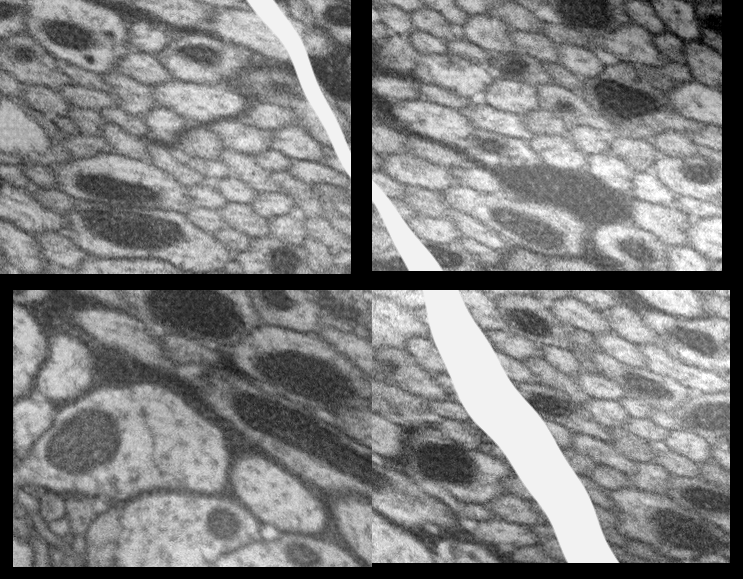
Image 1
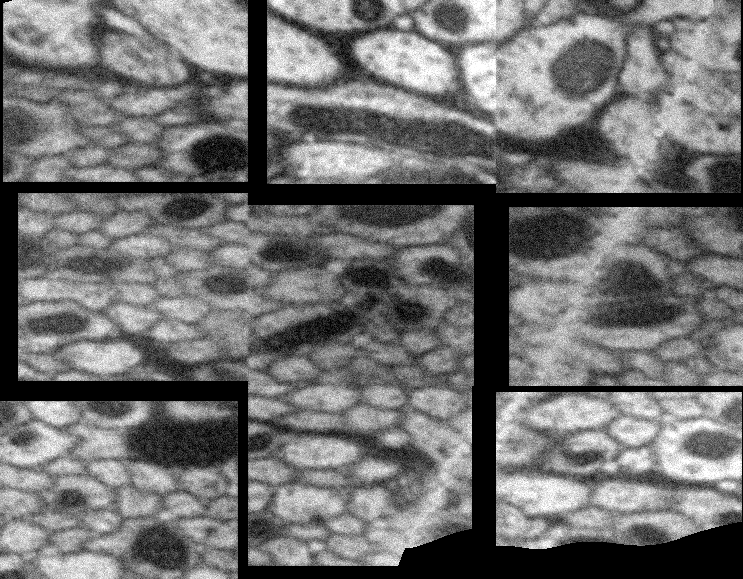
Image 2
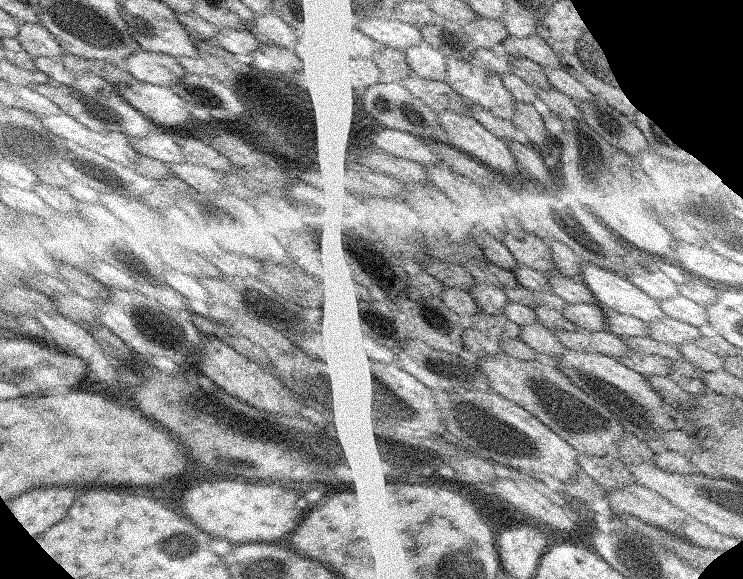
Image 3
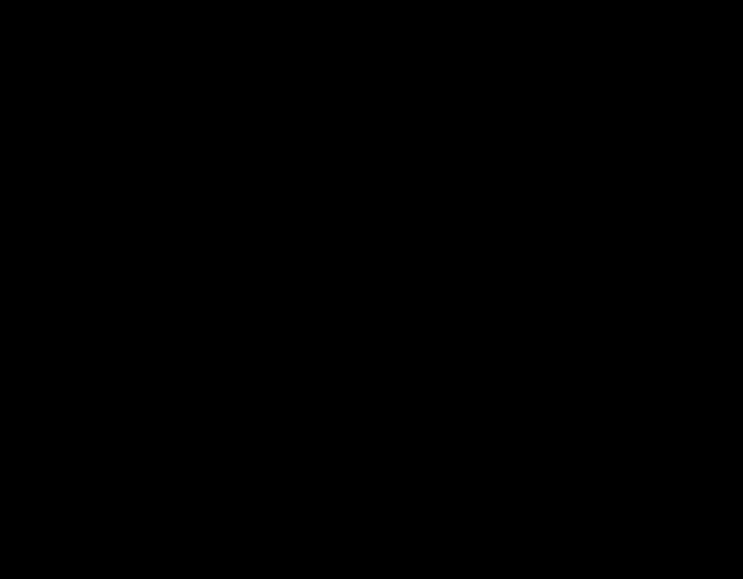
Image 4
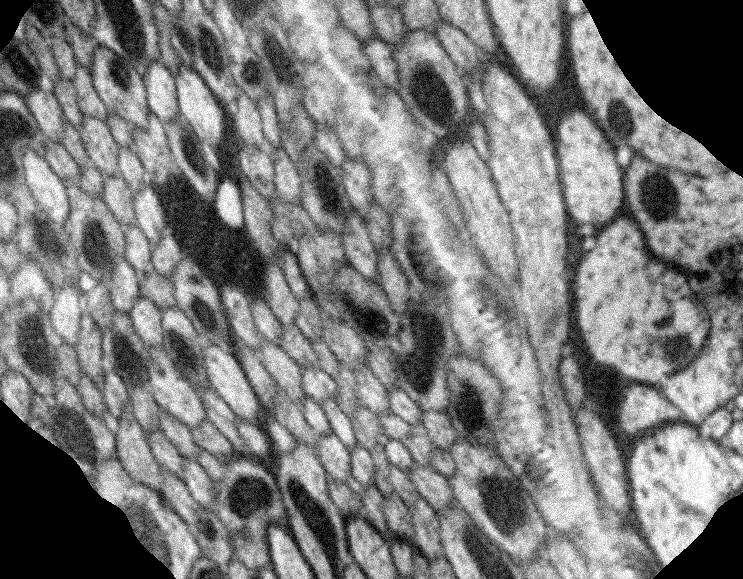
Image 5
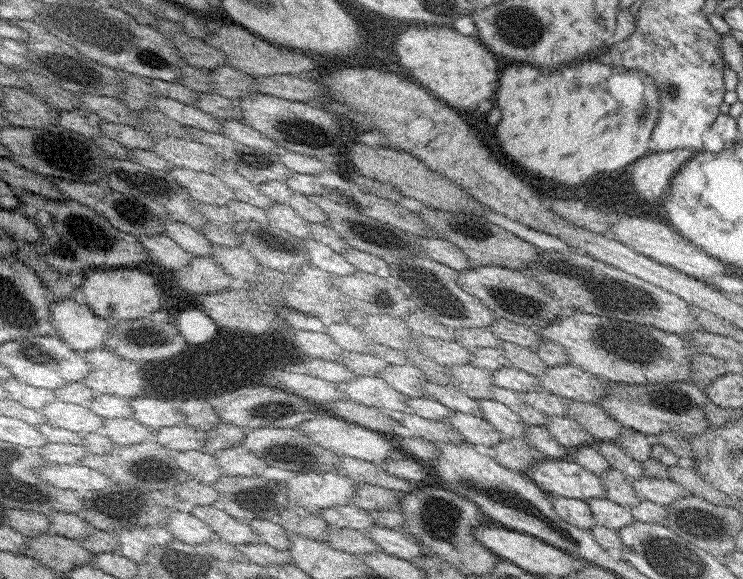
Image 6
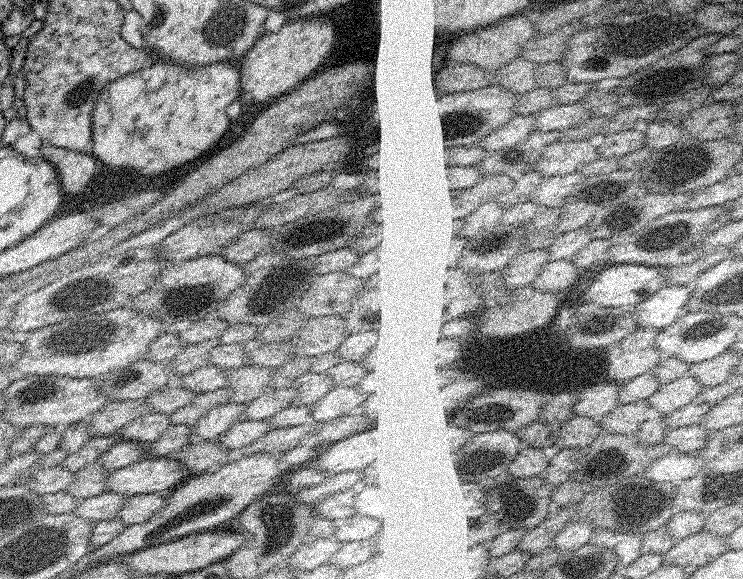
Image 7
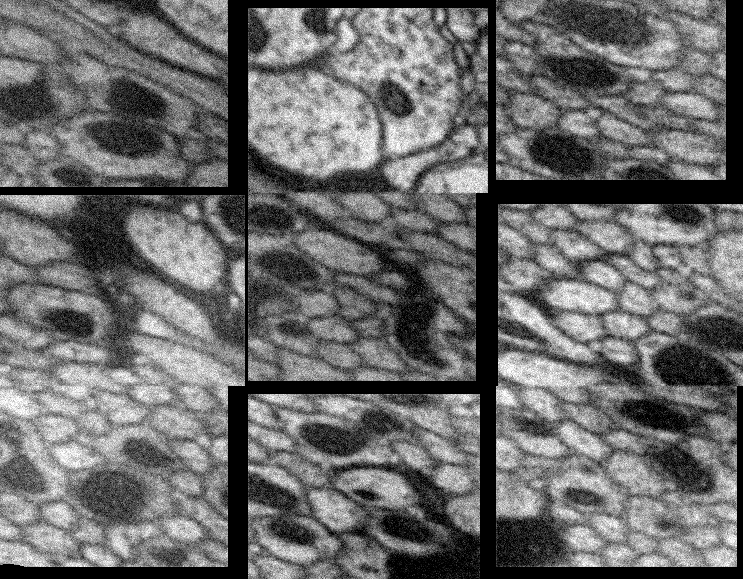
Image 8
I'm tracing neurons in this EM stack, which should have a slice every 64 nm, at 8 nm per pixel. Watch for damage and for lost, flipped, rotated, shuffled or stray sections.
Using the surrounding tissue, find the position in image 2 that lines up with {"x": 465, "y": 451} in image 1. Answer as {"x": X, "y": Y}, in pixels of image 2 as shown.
{"x": 194, "y": 173}

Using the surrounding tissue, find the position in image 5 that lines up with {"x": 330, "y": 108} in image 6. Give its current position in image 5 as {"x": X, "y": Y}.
{"x": 478, "y": 101}

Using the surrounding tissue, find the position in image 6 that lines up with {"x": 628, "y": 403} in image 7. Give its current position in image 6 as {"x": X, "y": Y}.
{"x": 127, "y": 420}

